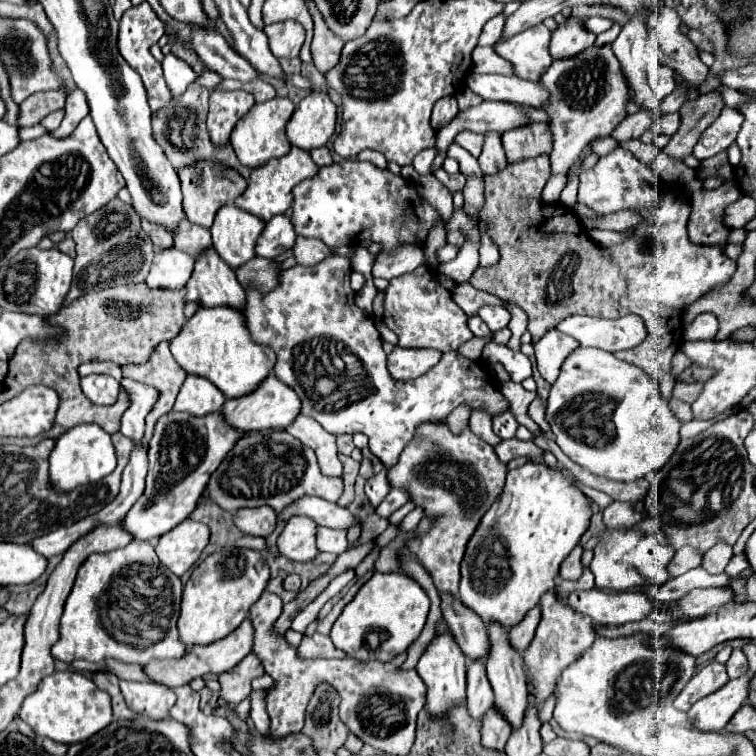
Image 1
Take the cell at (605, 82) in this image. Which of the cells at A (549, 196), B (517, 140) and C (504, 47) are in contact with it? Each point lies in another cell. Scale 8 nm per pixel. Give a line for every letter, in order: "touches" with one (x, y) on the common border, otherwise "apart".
A: touches (559, 172)
B: touches (551, 139)
C: touches (546, 70)

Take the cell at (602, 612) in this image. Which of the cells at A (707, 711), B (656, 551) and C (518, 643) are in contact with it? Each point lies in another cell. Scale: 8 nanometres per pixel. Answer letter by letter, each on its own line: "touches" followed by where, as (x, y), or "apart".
A: apart
B: touches (617, 591)
C: apart

